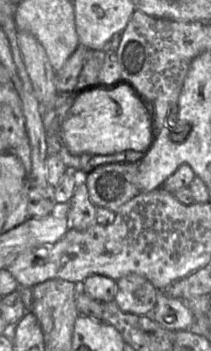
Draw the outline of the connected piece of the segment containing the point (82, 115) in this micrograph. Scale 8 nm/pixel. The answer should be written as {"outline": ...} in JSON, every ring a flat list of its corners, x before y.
{"outline":[[126,86,78,94,62,125,64,147,74,155,110,155,134,150,146,152,150,141,148,115]]}

